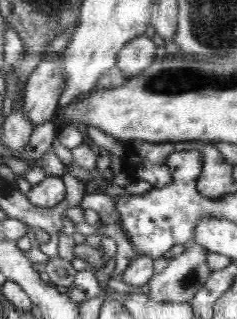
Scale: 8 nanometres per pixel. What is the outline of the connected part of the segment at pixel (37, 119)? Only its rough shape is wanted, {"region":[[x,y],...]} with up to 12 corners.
{"region":[[61,54],[24,85],[33,125],[50,120],[65,89]]}

